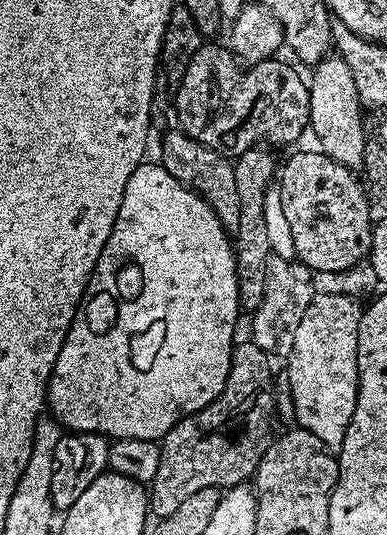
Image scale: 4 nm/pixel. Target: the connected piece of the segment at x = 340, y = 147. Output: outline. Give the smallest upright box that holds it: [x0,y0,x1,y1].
[310,53,364,169]

